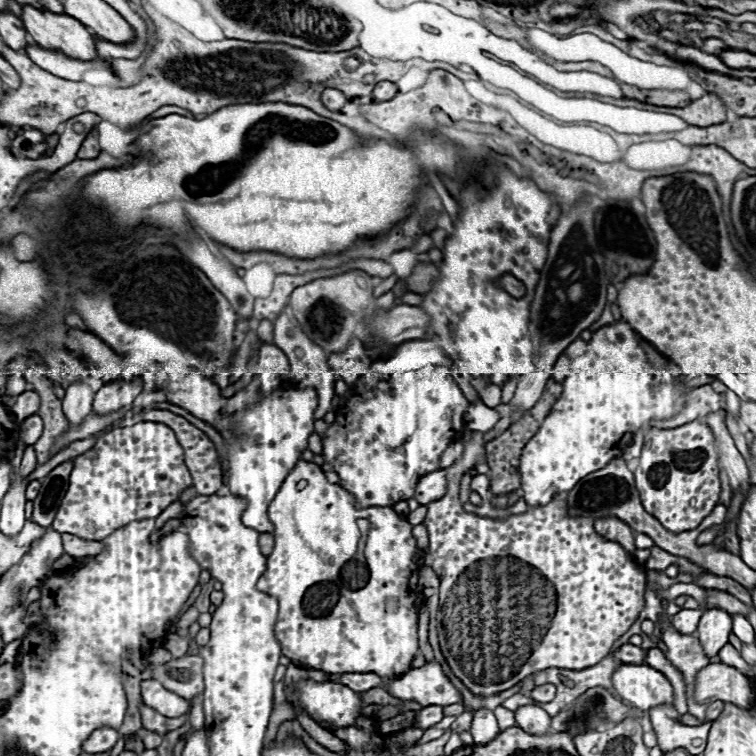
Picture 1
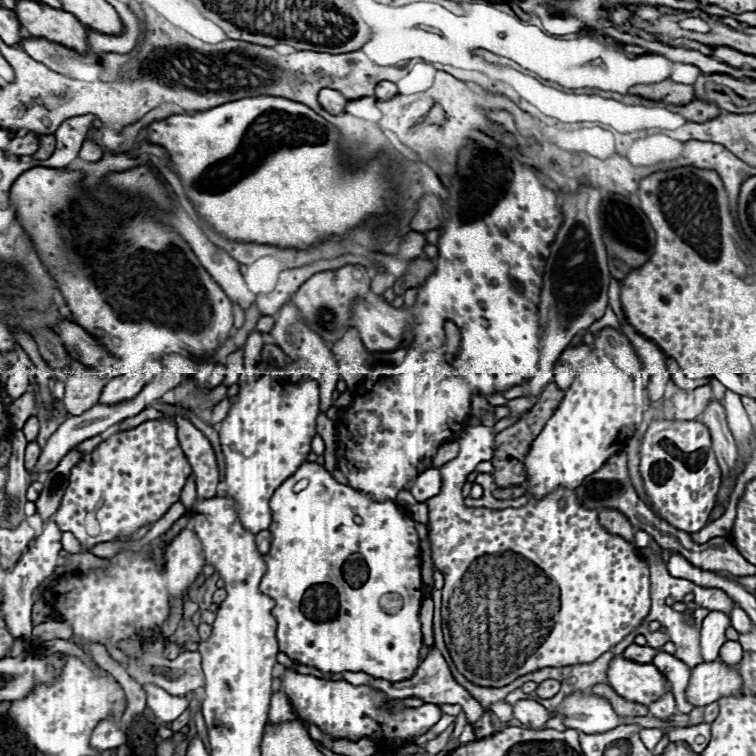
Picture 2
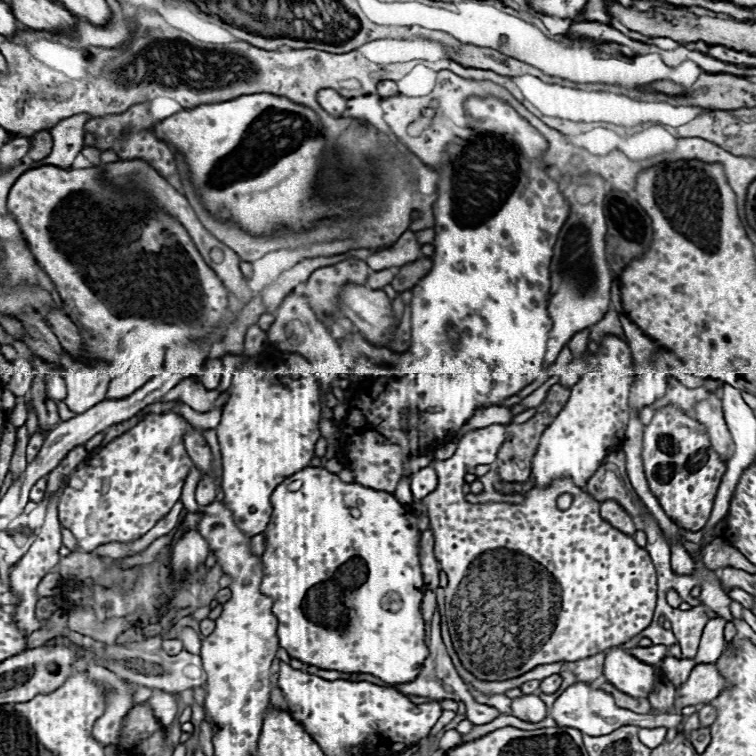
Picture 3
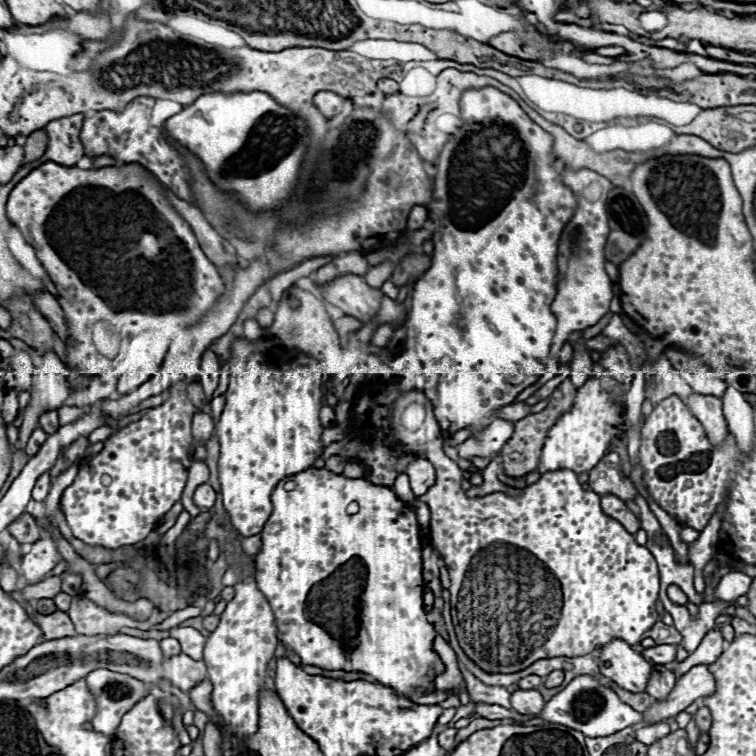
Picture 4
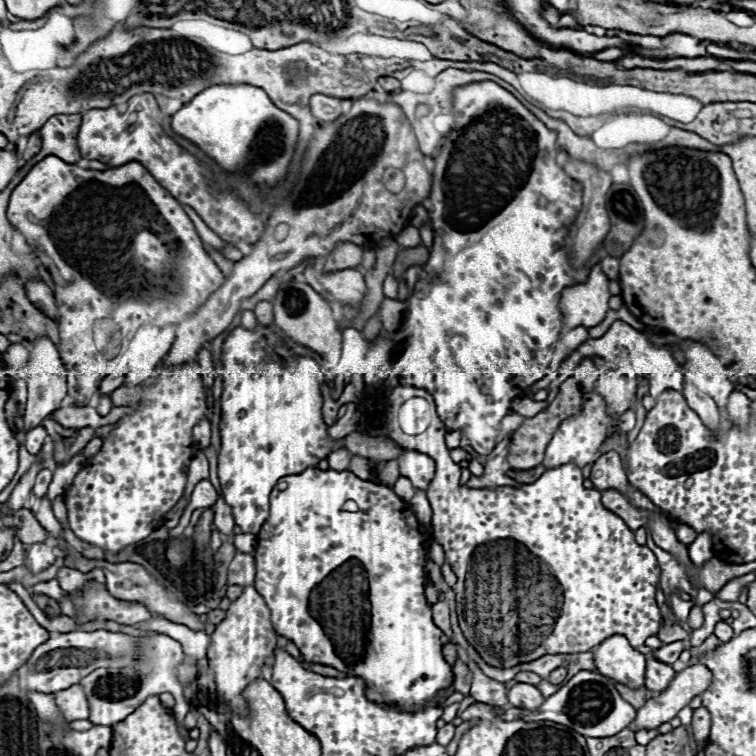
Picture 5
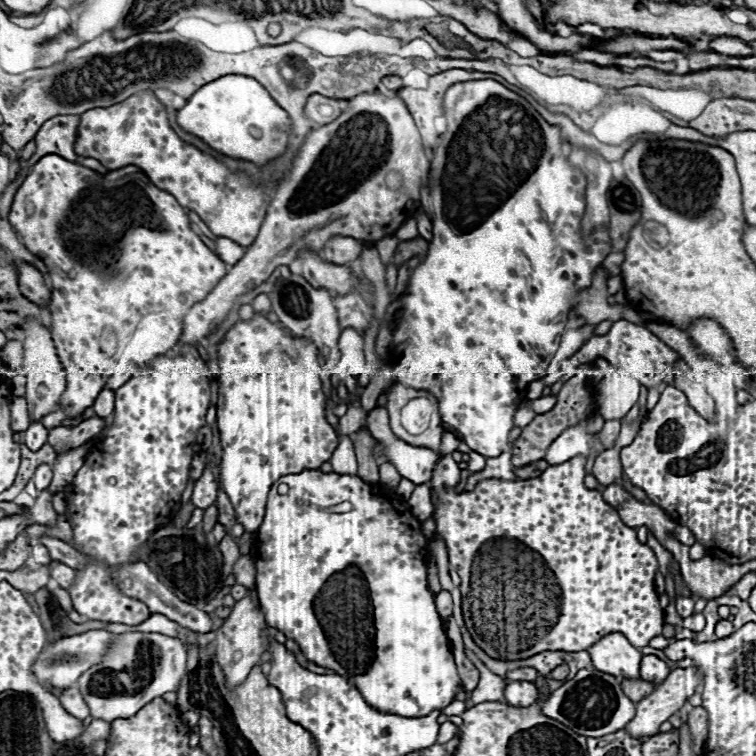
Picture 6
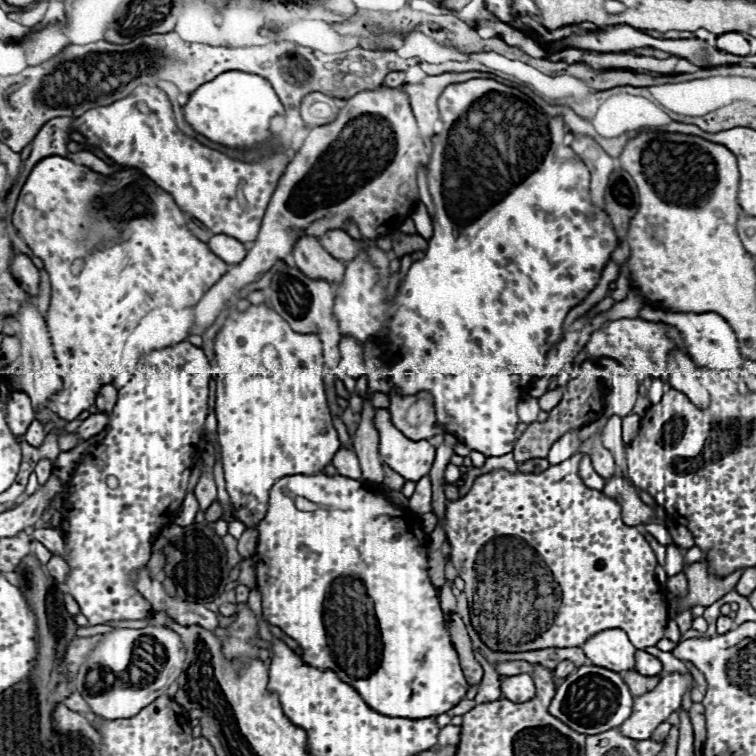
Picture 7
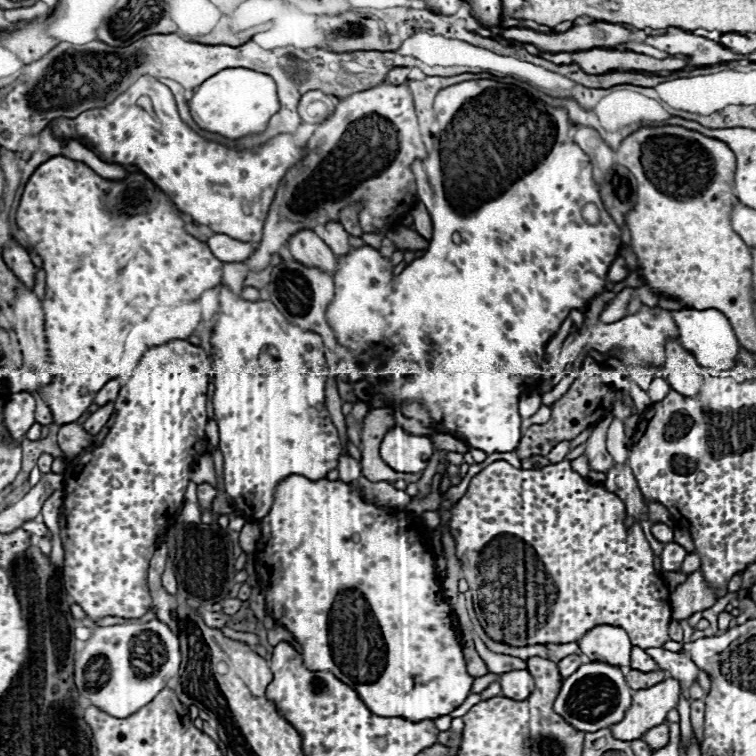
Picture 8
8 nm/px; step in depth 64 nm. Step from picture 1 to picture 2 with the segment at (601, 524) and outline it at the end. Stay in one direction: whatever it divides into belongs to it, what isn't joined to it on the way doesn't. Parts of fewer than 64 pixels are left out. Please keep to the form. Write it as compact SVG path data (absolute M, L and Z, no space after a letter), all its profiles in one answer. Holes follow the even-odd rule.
M606 508L606 510L600 510L600 516L598 516L600 524L612 532L612 534L620 534L622 538L630 540L632 542L632 536L634 536L634 530L632 530L632 524L630 520L618 512L618 510L612 510L612 508Z

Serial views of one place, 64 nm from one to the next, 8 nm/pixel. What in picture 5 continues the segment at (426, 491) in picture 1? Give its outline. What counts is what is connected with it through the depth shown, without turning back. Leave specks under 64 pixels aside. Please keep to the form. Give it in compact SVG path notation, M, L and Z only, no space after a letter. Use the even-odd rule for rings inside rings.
M402 448L396 460L400 466L400 474L406 476L414 484L414 488L420 488L420 490L428 488L428 484L434 478L434 470L436 470L436 464L428 454Z

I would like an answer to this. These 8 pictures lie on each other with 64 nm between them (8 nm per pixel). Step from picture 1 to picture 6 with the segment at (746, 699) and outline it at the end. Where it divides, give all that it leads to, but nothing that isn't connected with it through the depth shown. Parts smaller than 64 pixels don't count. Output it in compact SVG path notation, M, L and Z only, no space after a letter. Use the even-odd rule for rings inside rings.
M676 668L672 670L666 680L662 684L658 684L654 688L652 694L644 696L638 704L636 704L636 716L626 724L626 732L632 738L644 738L644 736L654 736L658 734L658 728L662 722L666 722L672 714L676 714L682 704L696 692L696 686L702 684L702 672L698 668Z

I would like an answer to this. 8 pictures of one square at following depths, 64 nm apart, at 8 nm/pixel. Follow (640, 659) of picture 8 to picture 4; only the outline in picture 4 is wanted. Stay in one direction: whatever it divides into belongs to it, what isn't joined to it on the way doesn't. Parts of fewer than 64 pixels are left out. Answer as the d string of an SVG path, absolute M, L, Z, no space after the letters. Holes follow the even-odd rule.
M652 662L652 672L650 672L650 680L648 680L648 686L646 686L646 692L656 698L656 700L664 700L670 690L674 688L674 682L676 682L676 676L672 670L668 670L666 666L662 664L654 664Z

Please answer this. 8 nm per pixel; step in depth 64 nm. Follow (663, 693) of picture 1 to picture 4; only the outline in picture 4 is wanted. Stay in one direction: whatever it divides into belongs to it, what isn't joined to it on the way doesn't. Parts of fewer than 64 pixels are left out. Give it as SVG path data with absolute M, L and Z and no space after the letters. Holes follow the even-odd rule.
M610 640L600 648L600 674L630 692L644 692L650 678L650 662L624 640Z

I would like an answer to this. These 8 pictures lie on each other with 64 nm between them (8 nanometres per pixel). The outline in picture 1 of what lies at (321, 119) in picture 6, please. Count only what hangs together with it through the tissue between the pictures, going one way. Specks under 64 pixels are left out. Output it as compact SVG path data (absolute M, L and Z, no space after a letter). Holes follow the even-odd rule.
M326 88L321 94L322 104L330 111L339 111L346 103L346 96L336 89Z

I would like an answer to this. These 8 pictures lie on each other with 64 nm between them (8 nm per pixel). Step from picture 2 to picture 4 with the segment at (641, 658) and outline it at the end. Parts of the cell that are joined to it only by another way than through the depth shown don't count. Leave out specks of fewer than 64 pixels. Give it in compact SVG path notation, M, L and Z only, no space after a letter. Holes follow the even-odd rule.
M660 644L660 646L644 650L642 656L652 660L654 664L668 664L676 660L676 650L678 650L678 644Z

